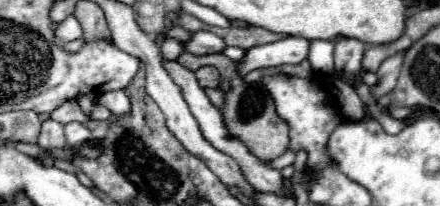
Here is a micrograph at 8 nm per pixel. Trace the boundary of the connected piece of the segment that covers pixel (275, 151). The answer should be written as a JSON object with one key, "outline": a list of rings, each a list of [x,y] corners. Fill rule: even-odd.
{"outline":[[[181,54],[177,58],[177,62],[185,68],[189,68],[191,72],[197,72],[203,64],[207,66],[215,66],[221,74],[221,84],[219,88],[225,92],[225,106],[221,108],[223,112],[223,122],[229,130],[229,136],[239,138],[251,154],[255,154],[259,160],[263,162],[271,162],[277,156],[281,156],[287,150],[287,126],[283,126],[283,122],[279,122],[279,118],[275,116],[275,104],[271,102],[271,98],[267,98],[267,92],[263,90],[263,86],[259,84],[245,84],[243,78],[239,78],[239,74],[235,74],[235,66],[231,66],[231,60],[225,58],[223,54],[207,54],[207,56],[193,56],[193,54]]]}

